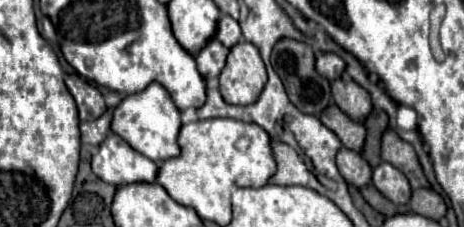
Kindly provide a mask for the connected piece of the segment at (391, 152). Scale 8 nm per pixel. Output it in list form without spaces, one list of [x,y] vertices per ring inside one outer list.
[[[388,129],[382,137],[382,161],[400,169],[408,177],[412,189],[430,187],[424,173],[422,173],[422,167],[418,163],[414,147],[410,143],[402,141],[392,129]]]

